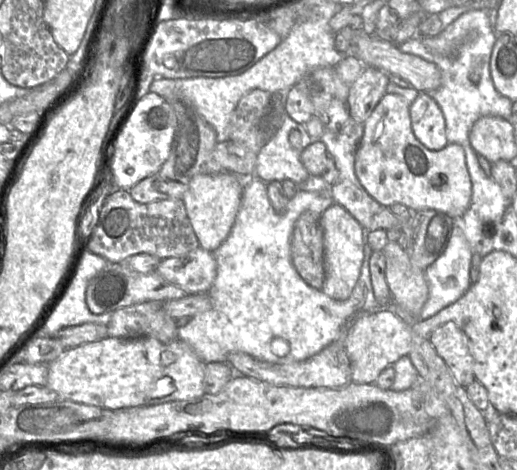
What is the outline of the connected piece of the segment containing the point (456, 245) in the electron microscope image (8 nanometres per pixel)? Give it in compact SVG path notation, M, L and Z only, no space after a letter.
M458 218L453 219L451 237L438 258L425 269L425 276L429 286L429 295L424 304L419 319L428 319L441 309L458 300L470 287L470 266L472 250L463 230L458 226Z

